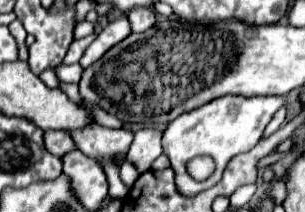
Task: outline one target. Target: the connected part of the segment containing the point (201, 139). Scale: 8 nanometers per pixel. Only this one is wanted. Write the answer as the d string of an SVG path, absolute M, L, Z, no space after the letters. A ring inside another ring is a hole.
M221 96L205 106L199 106L175 118L163 132L163 152L171 160L171 168L175 170L175 184L179 192L183 196L193 196L195 192L203 192L203 188L213 188L221 180L223 170L227 162L233 158L233 154L251 150L261 140L265 126L271 122L275 112L283 104L285 102L281 96L251 96L251 98ZM195 156L211 156L217 164L213 176L205 182L195 182L185 170L185 164Z

